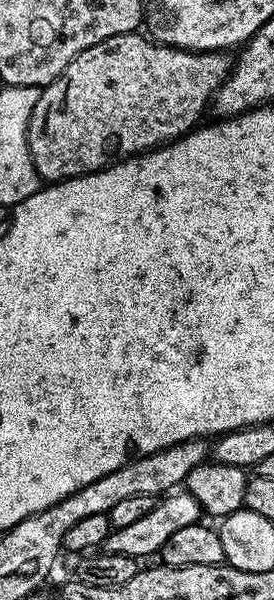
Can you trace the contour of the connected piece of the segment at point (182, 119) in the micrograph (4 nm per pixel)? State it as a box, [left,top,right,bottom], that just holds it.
[28,33,232,184]

